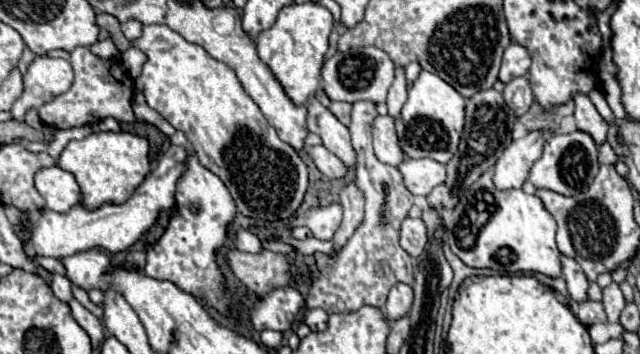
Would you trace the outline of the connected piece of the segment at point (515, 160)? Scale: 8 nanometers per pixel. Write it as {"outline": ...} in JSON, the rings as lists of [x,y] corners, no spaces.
{"outline":[[[531,131],[523,139],[513,141],[493,167],[493,183],[497,189],[521,189],[527,181],[531,165],[541,157],[543,131]]]}

